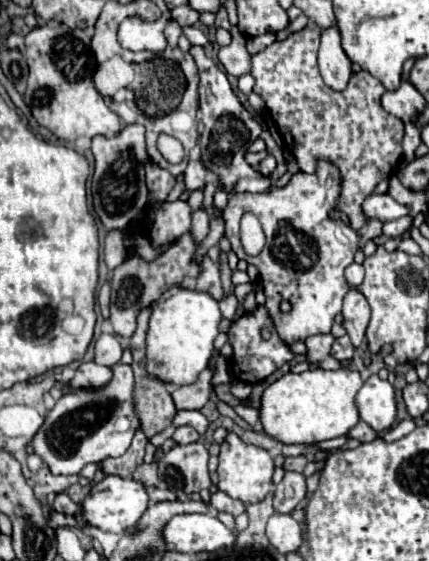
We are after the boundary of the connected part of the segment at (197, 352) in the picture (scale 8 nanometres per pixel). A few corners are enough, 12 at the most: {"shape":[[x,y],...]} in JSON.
{"shape":[[176,288],[146,336],[146,370],[196,382],[220,334],[218,302]]}

